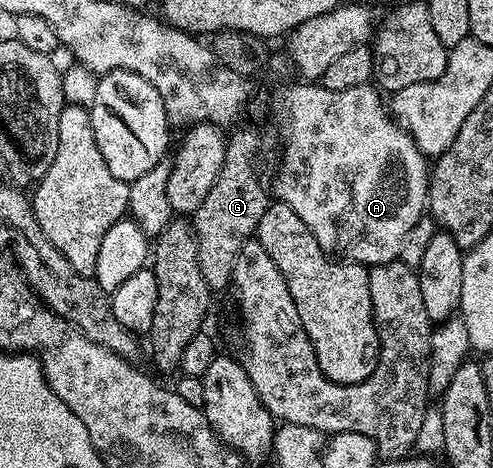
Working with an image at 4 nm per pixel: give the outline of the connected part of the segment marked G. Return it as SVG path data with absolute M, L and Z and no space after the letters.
M235 128L229 134L226 143L226 162L212 187L208 191L208 196L204 203L192 214L192 224L194 227L194 236L198 239L198 258L200 259L200 271L212 291L218 289L229 290L231 288L232 267L236 263L236 255L242 249L242 244L251 240L258 232L260 215L268 208L272 201L268 196L268 189L262 186L262 181L258 178L258 165L254 160L258 157L258 133L254 129Z

